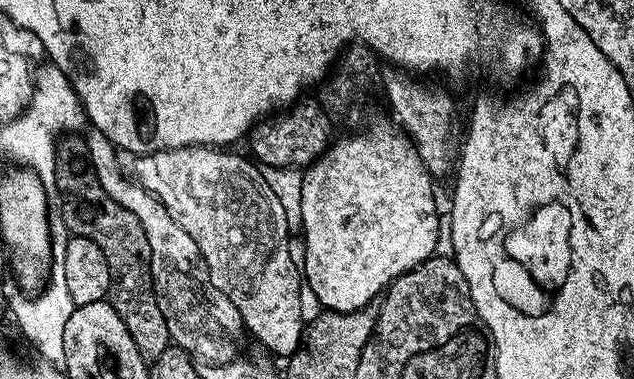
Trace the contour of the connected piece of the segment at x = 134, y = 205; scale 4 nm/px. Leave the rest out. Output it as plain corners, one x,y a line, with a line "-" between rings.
94,131
91,134
86,137
86,142
88,151
92,155
92,167
100,179
100,187
104,187
107,198
120,203
120,207
132,211
132,215
140,219
140,227
144,227
144,235
148,235
150,274
154,280
154,294
156,303
160,307
160,315
164,315
164,323
168,323
171,342
202,363
225,363
237,358
238,340
241,339
242,333
244,337
242,316
240,311
236,311
232,299
228,299
228,295
224,295
210,282
206,266
202,264
200,251
196,247
196,239
192,239
192,235
188,235
188,231
184,231
184,227
180,227
180,223
172,219
164,203
157,201
143,185
138,184
137,180
127,176
120,164
120,153
116,146
103,133

